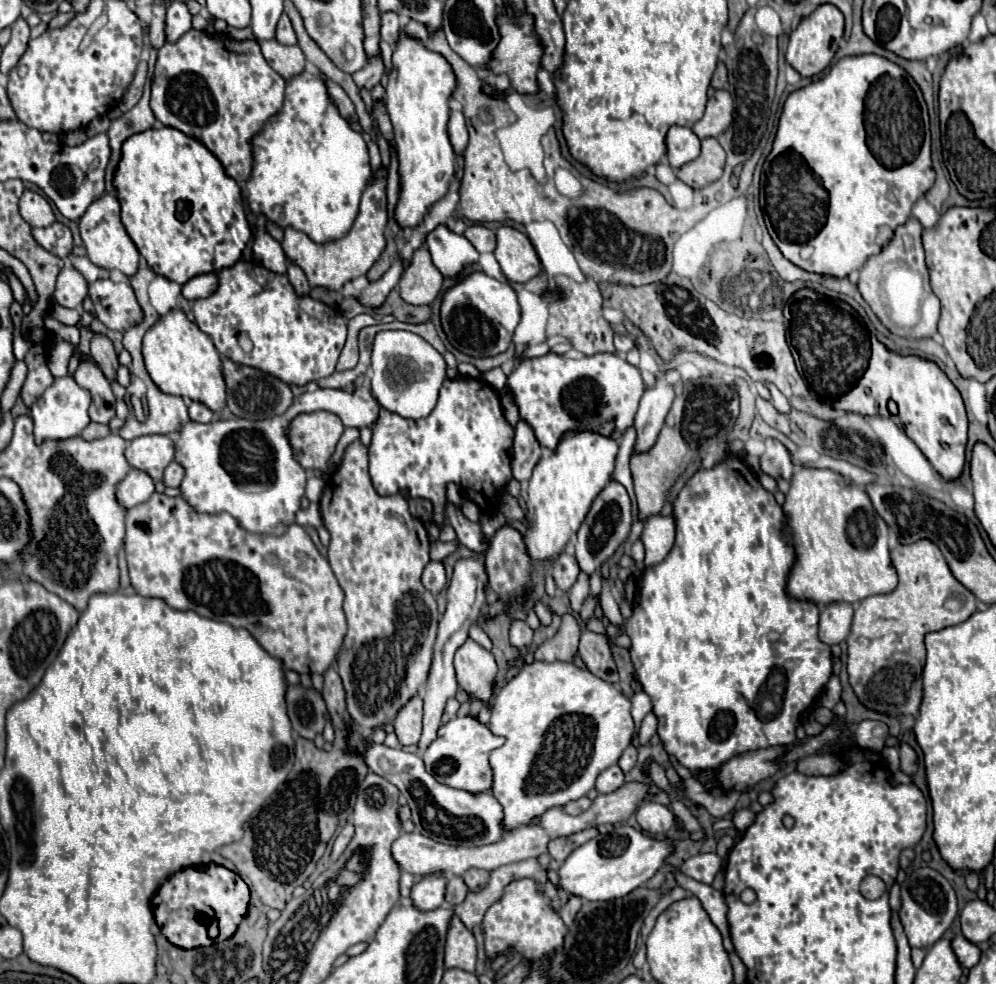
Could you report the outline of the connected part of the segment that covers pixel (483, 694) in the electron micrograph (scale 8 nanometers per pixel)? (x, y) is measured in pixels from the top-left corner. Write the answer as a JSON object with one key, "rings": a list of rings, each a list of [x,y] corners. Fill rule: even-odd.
{"rings":[[[468,638],[454,654],[454,670],[458,684],[472,696],[480,700],[488,700],[494,688],[496,662],[494,656],[478,646],[472,638]]]}

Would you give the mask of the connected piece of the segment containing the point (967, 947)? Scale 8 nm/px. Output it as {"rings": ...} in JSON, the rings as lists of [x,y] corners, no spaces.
{"rings":[[[962,934],[952,938],[952,948],[954,948],[954,952],[964,968],[972,968],[974,964],[978,964],[980,948],[976,944],[972,944],[970,940],[966,940]]]}

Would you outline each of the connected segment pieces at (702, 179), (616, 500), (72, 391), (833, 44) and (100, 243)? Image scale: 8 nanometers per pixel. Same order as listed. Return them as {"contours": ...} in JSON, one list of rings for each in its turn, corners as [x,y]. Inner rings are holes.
{"contours":[[[[704,138],[702,140],[702,154],[696,160],[680,166],[676,170],[676,176],[692,188],[704,188],[722,176],[724,162],[726,162],[726,152],[718,144],[718,140]]],[[[610,480],[604,490],[594,498],[590,512],[586,514],[582,526],[578,528],[578,540],[576,540],[576,560],[580,564],[580,568],[586,574],[592,574],[596,570],[600,570],[602,562],[608,560],[614,550],[626,540],[628,532],[632,526],[632,500],[626,492],[626,488],[616,482]]],[[[72,376],[56,378],[50,388],[44,390],[44,394],[32,404],[30,416],[34,418],[34,436],[36,442],[42,444],[44,440],[64,440],[78,436],[86,424],[90,422],[88,418],[88,406],[90,406],[90,392],[80,388]]],[[[820,4],[810,16],[802,18],[798,26],[790,32],[788,48],[786,48],[786,60],[794,66],[802,76],[812,78],[820,74],[832,60],[832,56],[838,50],[838,42],[844,34],[844,16],[834,4]]],[[[102,196],[100,200],[92,202],[86,210],[86,214],[80,218],[78,222],[80,226],[80,236],[84,240],[84,248],[88,252],[88,258],[104,268],[104,270],[120,270],[122,274],[126,274],[128,278],[134,276],[138,272],[138,258],[140,258],[140,252],[138,248],[134,246],[132,238],[128,236],[126,228],[122,226],[122,220],[120,220],[120,204],[118,204],[118,198],[116,196]]]]}

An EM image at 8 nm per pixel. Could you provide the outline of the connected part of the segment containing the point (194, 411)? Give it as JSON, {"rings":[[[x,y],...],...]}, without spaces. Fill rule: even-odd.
{"rings":[[[192,402],[190,408],[188,408],[188,414],[194,422],[210,422],[212,416],[214,416],[214,412],[210,408],[206,408],[204,404],[200,404],[200,402]]]}

